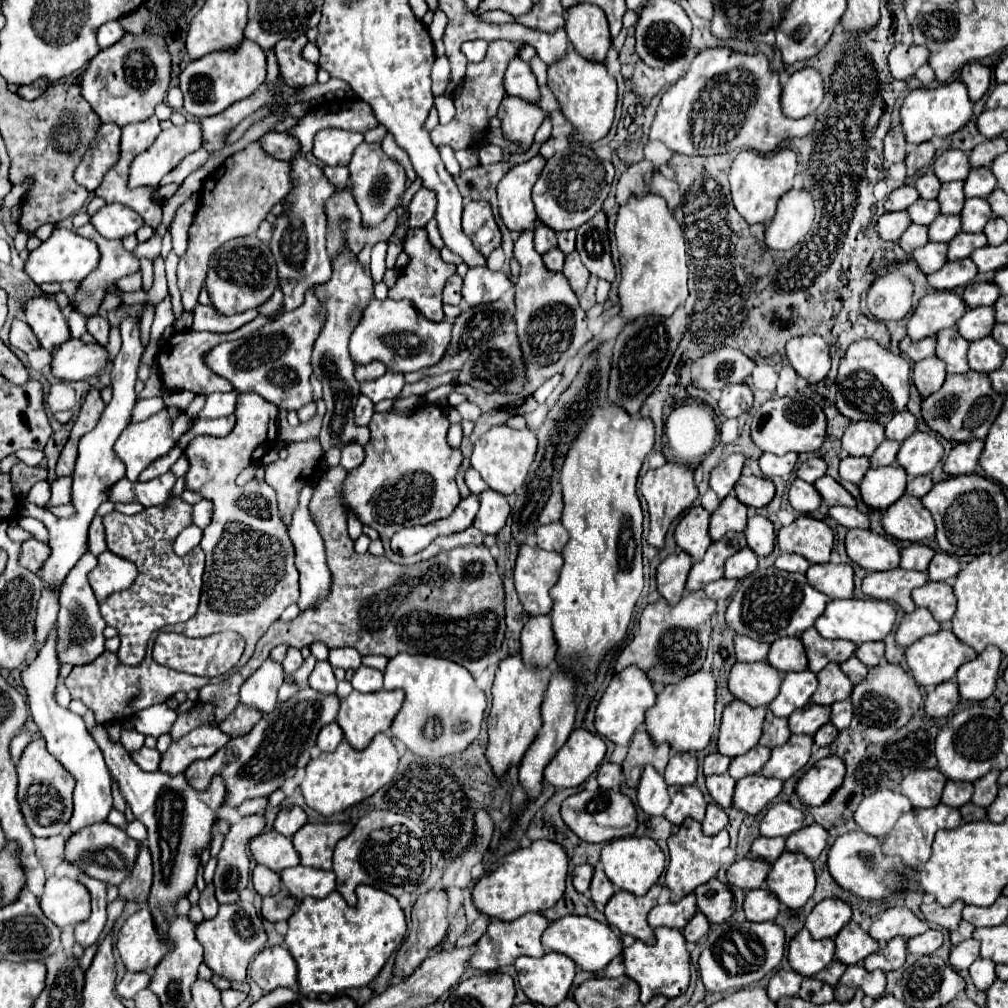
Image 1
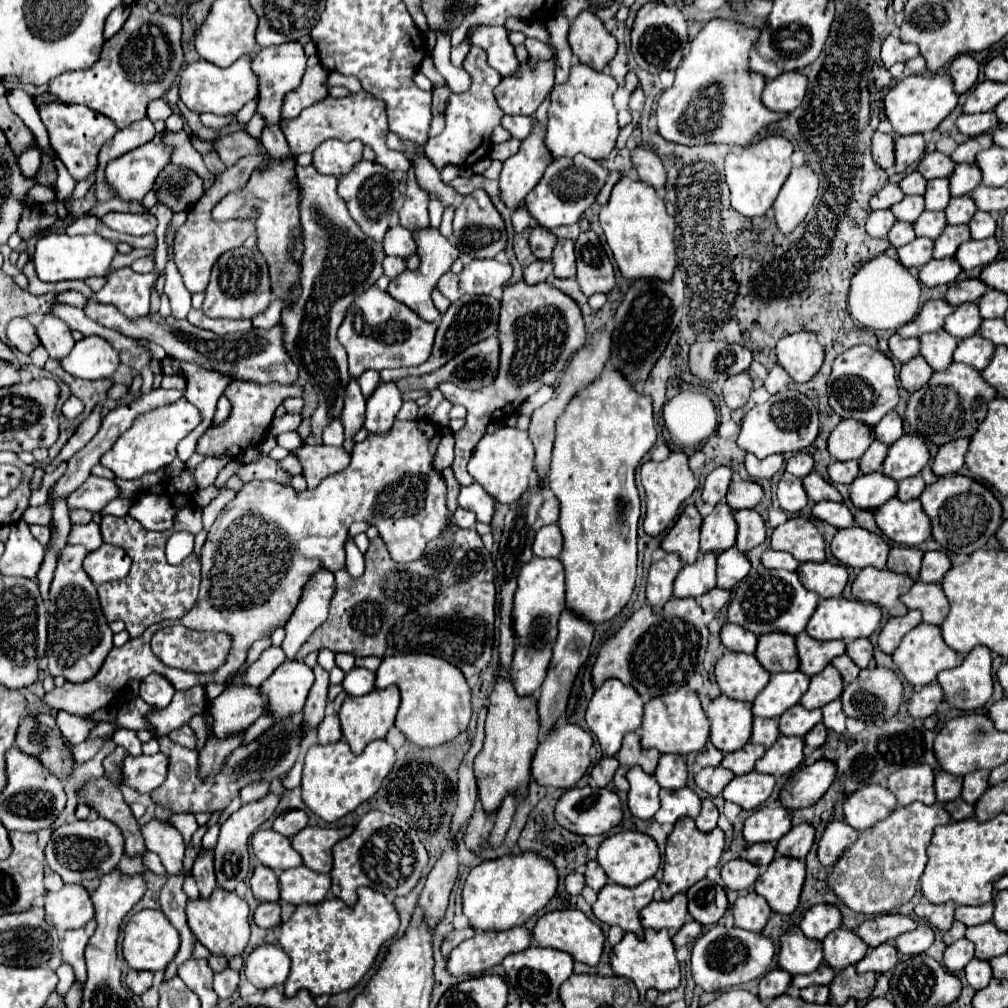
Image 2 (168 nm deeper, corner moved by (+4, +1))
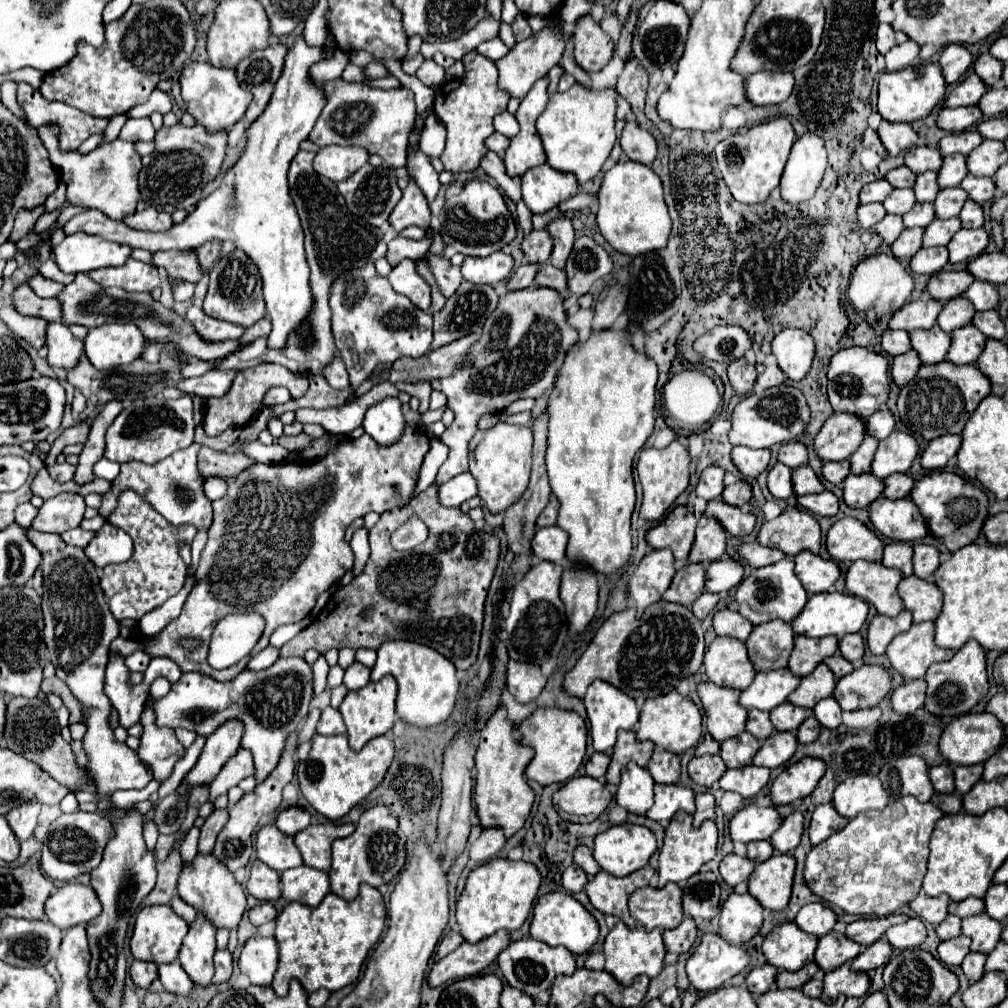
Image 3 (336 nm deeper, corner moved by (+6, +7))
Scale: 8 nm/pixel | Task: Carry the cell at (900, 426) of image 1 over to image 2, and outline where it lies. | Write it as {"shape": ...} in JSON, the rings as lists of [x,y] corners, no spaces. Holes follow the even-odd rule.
{"shape":[[[889,412],[889,414],[885,414],[885,418],[877,426],[873,426],[873,436],[875,436],[875,440],[881,440],[883,444],[891,446],[893,442],[897,442],[903,436],[901,426],[903,426],[903,422],[901,422],[899,414]]]}

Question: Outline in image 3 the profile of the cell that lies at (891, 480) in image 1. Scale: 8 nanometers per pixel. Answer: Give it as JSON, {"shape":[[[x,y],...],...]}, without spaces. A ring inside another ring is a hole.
{"shape":[[[849,474],[843,482],[843,498],[853,508],[863,508],[883,494],[883,480],[869,474]]]}

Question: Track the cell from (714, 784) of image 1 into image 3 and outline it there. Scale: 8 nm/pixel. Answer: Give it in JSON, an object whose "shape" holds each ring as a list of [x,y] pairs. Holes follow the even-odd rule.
{"shape":[[[699,756],[689,762],[689,776],[695,784],[711,788],[727,770],[723,758],[717,756]]]}

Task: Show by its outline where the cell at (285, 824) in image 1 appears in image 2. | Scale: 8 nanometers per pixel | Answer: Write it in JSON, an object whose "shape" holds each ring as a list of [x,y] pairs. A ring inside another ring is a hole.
{"shape":[[[289,810],[289,812],[283,812],[281,816],[275,818],[273,822],[273,830],[287,836],[287,838],[293,838],[301,828],[307,826],[307,814],[303,810]]]}

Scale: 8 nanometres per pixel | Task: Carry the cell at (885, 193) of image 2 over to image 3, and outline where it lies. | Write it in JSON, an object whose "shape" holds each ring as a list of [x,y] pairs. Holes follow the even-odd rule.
{"shape":[[[883,178],[883,180],[875,180],[871,184],[867,184],[861,194],[859,194],[859,200],[861,204],[871,204],[871,202],[883,202],[889,194],[893,192],[893,186]]]}

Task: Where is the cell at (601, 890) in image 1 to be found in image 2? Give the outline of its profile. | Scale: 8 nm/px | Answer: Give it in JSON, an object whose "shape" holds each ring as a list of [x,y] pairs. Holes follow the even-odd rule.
{"shape":[[[597,860],[587,862],[587,866],[585,866],[585,882],[587,882],[587,886],[591,886],[595,892],[599,892],[599,890],[607,884],[607,876],[605,876],[605,872],[603,872],[603,868],[599,866]]]}

